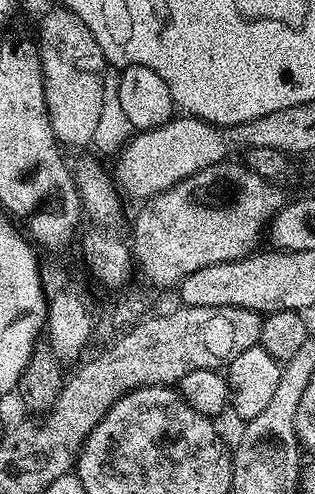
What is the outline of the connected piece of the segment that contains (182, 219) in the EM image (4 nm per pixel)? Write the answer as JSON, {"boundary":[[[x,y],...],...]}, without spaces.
{"boundary":[[[236,159],[220,161],[216,165],[206,167],[186,179],[182,179],[174,187],[170,187],[156,197],[147,198],[132,225],[130,248],[132,259],[137,270],[148,276],[148,281],[158,288],[167,285],[175,286],[186,275],[194,271],[202,271],[202,267],[210,267],[214,263],[239,261],[247,257],[262,241],[262,234],[271,222],[272,216],[283,209],[286,196],[279,184],[268,181],[255,170],[248,168]]]}

